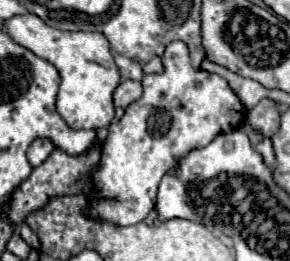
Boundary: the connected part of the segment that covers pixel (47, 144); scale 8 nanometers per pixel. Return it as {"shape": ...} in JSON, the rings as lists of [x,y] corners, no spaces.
{"shape":[[[36,138],[32,144],[30,144],[30,148],[28,148],[28,162],[32,164],[32,166],[40,166],[48,156],[50,156],[50,152],[54,150],[56,146],[52,144],[52,140],[48,140],[48,138]]]}

